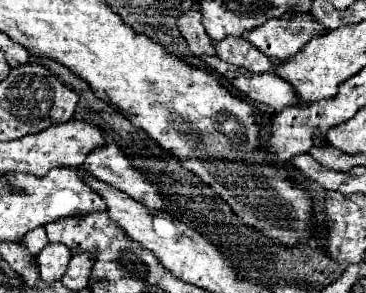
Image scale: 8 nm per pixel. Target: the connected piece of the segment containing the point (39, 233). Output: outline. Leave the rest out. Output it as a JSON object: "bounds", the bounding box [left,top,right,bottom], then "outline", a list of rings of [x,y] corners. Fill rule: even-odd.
{"bounds":[24,228,48,256],"outline":[[[34,228],[34,230],[30,230],[30,232],[24,236],[24,244],[26,244],[28,252],[30,252],[32,256],[36,256],[36,254],[42,252],[42,248],[48,244],[46,230],[44,230],[44,228]]]}

